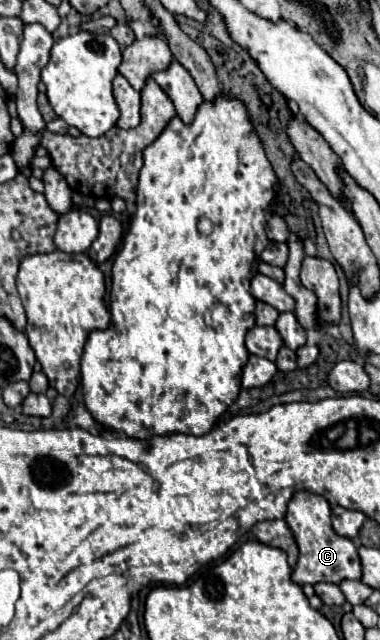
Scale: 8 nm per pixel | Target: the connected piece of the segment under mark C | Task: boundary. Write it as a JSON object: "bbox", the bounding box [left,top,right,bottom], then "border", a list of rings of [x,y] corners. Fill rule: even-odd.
{"bbox":[285,490,361,584],"border":[[[305,490],[297,492],[289,502],[285,522],[291,528],[295,542],[299,546],[299,560],[291,574],[291,580],[295,584],[317,584],[317,582],[339,584],[343,580],[361,578],[361,560],[357,548],[349,538],[341,538],[335,534],[331,526],[331,508],[323,496]]]}

